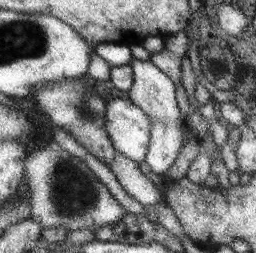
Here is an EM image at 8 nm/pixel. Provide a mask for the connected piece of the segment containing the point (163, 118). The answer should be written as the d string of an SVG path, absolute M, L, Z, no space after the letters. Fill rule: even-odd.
M133 58L129 65L133 70L133 84L128 90L129 100L140 107L150 119L150 144L145 162L152 172L163 175L174 164L184 144L184 124L176 99L176 83L150 60Z

